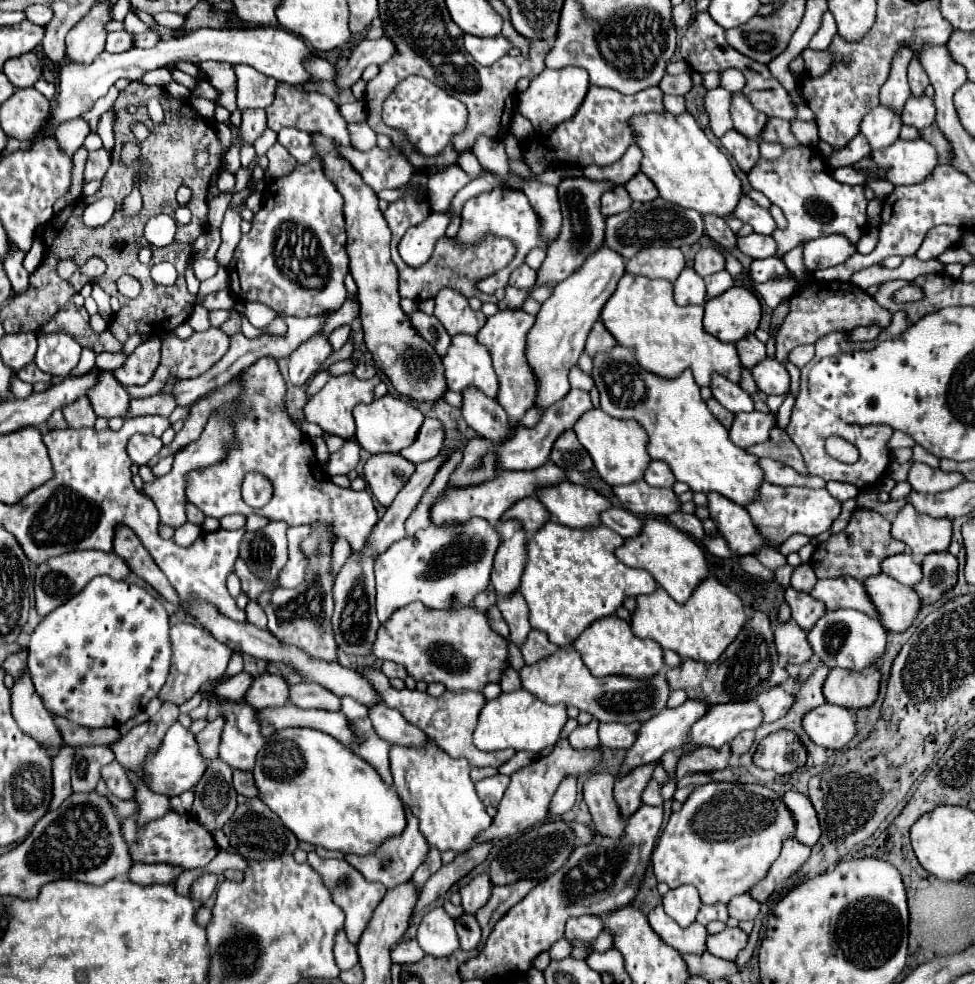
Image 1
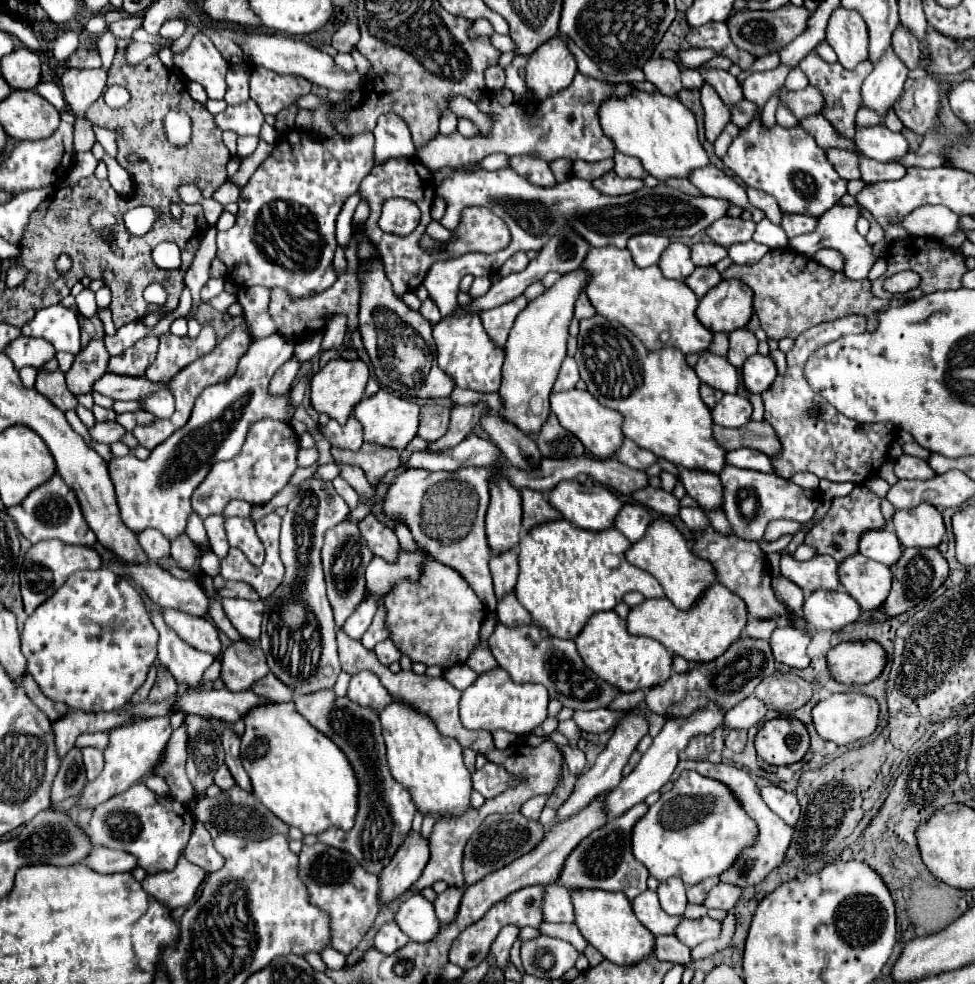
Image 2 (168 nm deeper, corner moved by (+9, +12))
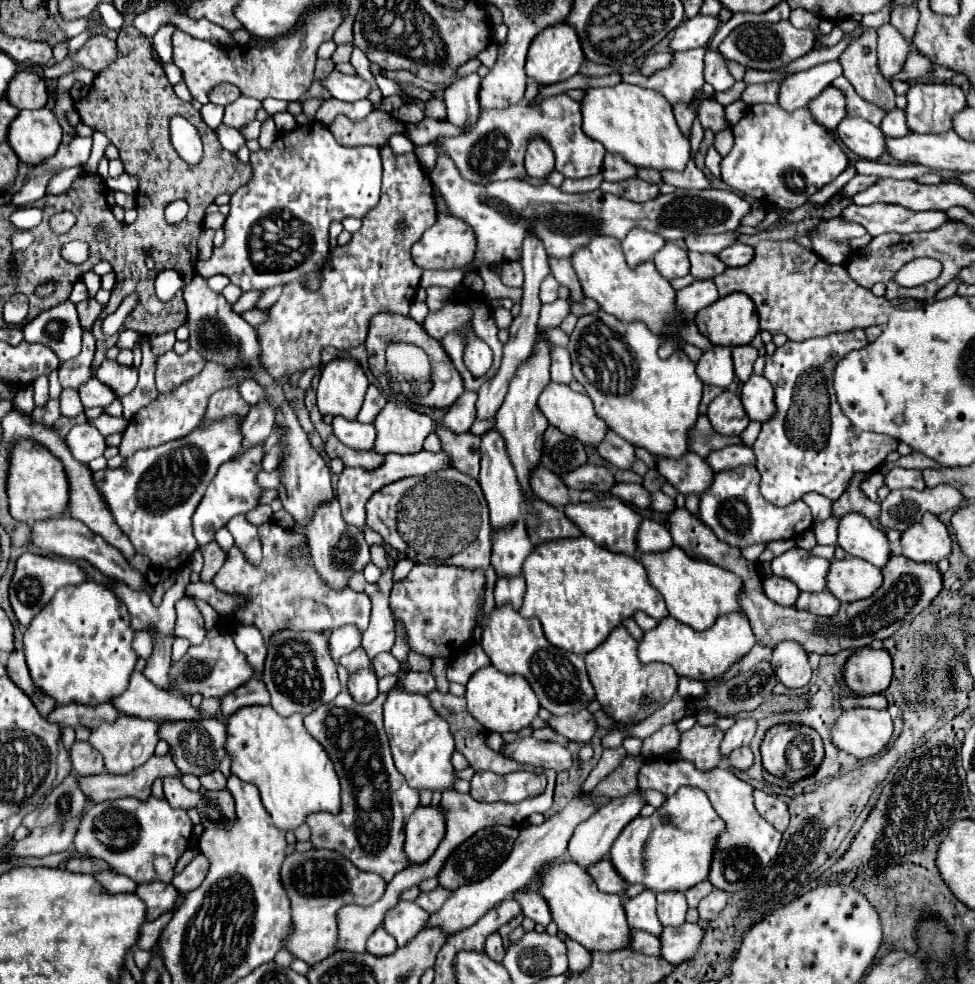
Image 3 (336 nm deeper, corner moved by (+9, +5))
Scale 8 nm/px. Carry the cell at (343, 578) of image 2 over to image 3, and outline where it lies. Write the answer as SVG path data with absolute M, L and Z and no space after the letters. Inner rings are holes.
M332 500L330 504L324 504L316 510L312 522L306 528L306 534L310 540L312 560L318 576L322 576L324 584L336 592L348 588L350 576L354 572L362 572L366 564L370 564L370 550L368 550L370 546L366 544L364 534L358 532L358 528L350 528L350 524L342 520L338 500Z

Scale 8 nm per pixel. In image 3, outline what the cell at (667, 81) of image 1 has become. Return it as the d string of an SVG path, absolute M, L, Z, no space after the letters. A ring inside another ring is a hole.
M674 102L672 110L674 110L674 116L678 120L680 130L688 136L690 128L692 128L692 120L694 120L694 110L688 104L684 104L684 102Z

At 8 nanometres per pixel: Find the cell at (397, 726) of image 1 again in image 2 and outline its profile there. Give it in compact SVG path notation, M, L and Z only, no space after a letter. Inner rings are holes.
M360 671L352 675L348 697L358 705L370 705L372 709L378 709L378 713L386 707L386 703L392 701L392 695L382 687L372 671Z

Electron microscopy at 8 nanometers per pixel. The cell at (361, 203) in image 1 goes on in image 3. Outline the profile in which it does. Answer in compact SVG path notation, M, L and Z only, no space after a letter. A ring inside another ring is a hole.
M380 312L378 316L372 316L370 328L368 328L368 338L366 338L366 350L368 350L368 364L372 374L378 378L382 394L386 396L388 402L398 402L398 404L422 404L422 406L432 406L434 408L450 408L456 398L464 392L462 388L462 378L454 370L450 358L446 356L444 348L440 346L438 340L432 336L426 336L426 330L422 330L422 324L414 322L410 316L398 316L392 312ZM402 342L402 344L412 344L410 348L422 350L426 354L426 364L412 364L400 360L392 360L390 346Z

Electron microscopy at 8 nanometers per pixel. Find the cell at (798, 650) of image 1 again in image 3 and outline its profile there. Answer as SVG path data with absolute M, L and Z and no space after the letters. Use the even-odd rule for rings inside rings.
M786 642L778 644L772 652L772 668L778 676L778 680L786 688L804 688L810 684L812 668L808 662L808 654L800 644Z

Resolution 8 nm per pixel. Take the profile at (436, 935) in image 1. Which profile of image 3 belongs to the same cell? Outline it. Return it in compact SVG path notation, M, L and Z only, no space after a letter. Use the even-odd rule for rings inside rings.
M398 902L384 918L384 928L396 938L398 946L408 944L418 932L424 930L430 914L418 908L414 902Z

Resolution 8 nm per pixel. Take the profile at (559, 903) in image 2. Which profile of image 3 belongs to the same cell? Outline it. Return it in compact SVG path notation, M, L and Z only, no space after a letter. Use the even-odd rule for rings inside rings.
M520 892L514 898L520 902L524 916L532 918L536 924L548 926L552 922L550 906L546 904L544 896L540 896L540 892Z

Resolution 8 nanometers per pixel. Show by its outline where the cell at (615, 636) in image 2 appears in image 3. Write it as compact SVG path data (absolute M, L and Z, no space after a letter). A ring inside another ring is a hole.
M614 628L602 648L594 648L584 656L590 682L596 690L596 698L602 704L602 710L620 724L636 724L646 716L640 716L646 708L664 706L676 692L678 674L668 664L642 664L636 656L638 642L628 634L628 630Z

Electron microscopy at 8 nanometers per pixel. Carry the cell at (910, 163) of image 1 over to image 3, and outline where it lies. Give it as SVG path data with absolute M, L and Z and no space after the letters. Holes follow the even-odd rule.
M844 118L836 128L838 138L860 158L878 160L886 152L884 134L878 126L862 118Z

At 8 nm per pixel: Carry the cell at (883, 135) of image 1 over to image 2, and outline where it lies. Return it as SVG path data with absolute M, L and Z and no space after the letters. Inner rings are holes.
M888 47L880 61L874 63L874 71L866 77L862 85L864 107L886 115L886 111L898 101L906 77L908 67L898 59L892 47Z

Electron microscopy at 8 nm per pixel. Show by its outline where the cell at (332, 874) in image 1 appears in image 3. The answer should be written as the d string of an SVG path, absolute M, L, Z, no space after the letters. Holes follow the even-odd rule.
M308 850L304 854L290 854L282 866L282 884L292 902L294 930L286 940L286 948L308 964L318 964L338 952L338 926L336 914L342 906L358 904L370 906L382 898L386 882L372 872L360 872L334 850Z

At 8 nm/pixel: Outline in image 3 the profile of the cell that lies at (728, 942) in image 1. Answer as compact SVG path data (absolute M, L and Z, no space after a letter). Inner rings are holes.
M684 922L678 928L664 928L660 936L662 958L672 964L680 964L688 960L688 956L698 952L702 944L702 936L704 936L704 930L698 924L690 924L690 922Z

